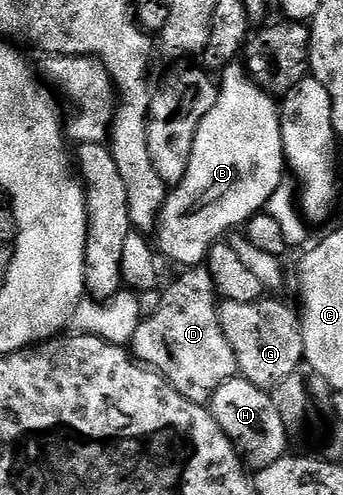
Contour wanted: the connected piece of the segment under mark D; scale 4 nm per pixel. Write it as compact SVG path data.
M189 267L182 273L185 274L178 281L164 286L159 311L142 320L131 342L131 352L138 361L162 373L175 387L175 391L179 391L179 395L191 399L191 403L196 405L208 406L215 391L219 391L219 387L223 387L223 383L227 383L232 377L238 376L237 360L219 323L219 298L208 268Z

